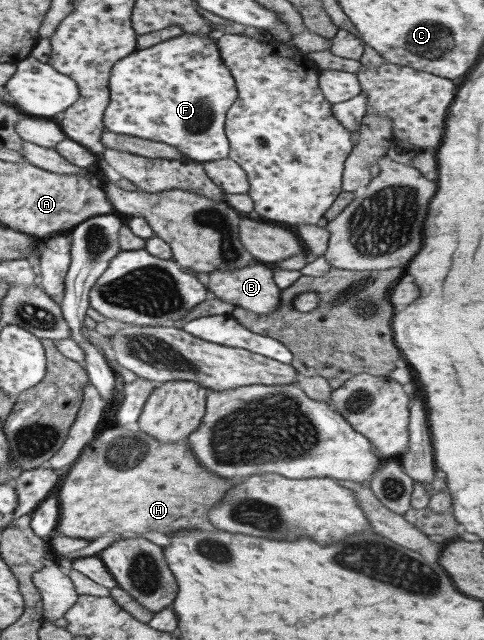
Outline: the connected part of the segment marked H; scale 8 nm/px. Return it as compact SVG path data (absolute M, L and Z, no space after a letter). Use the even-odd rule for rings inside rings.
M116 427L100 432L82 450L69 473L62 478L58 500L47 497L31 514L30 527L37 536L50 543L54 535L95 540L108 531L122 535L141 535L148 531L176 532L198 527L198 521L221 503L238 479L221 478L207 470L186 442L162 443L140 429Z

